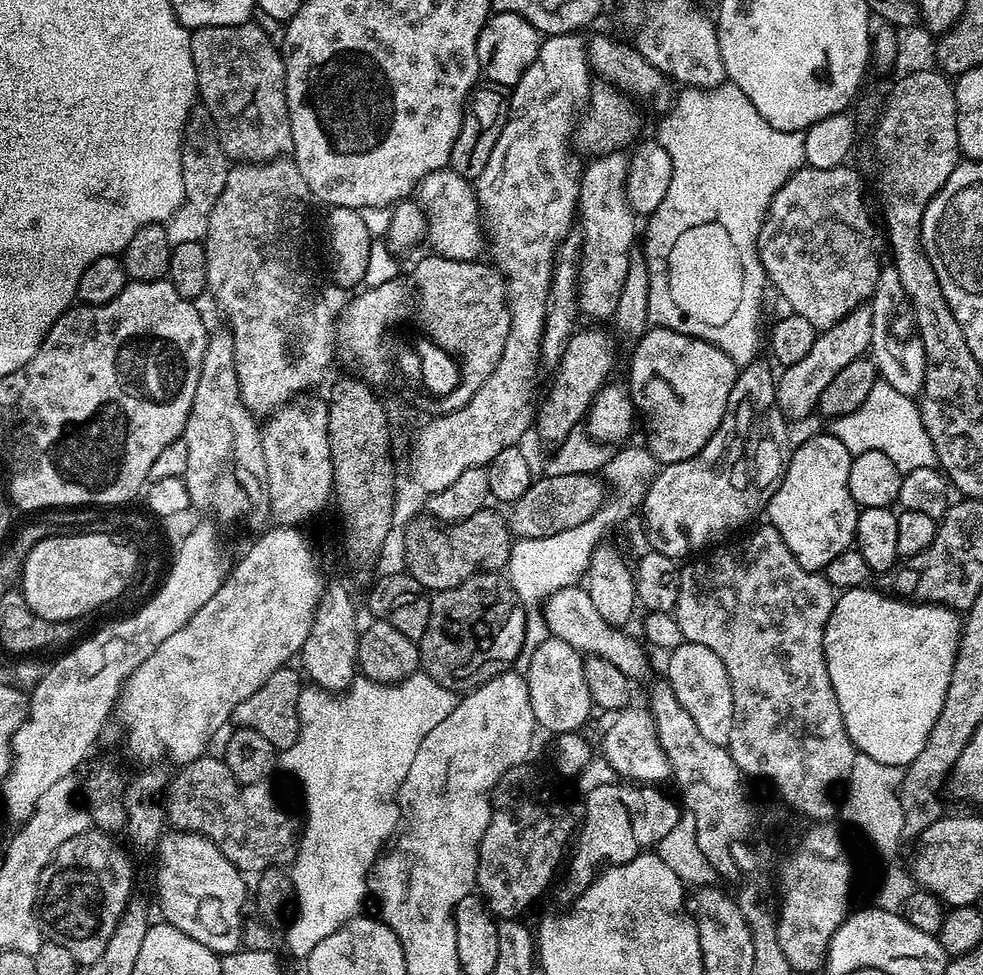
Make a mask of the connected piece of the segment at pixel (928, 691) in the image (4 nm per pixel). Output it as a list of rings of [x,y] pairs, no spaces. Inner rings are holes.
[[[850,588],[836,596],[836,604],[824,627],[826,670],[852,745],[877,762],[905,769],[926,746],[927,736],[946,701],[959,650],[962,620],[943,604],[909,602],[873,588]]]

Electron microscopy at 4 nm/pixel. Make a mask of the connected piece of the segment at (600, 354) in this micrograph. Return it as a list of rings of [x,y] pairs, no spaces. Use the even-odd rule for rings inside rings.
[[[604,326],[588,327],[592,328],[581,327],[573,332],[566,342],[560,361],[554,366],[553,372],[556,373],[552,376],[552,385],[549,386],[544,401],[541,404],[539,401],[534,412],[534,432],[536,428],[537,434],[550,446],[560,445],[571,431],[581,427],[588,407],[609,379],[612,359],[616,356],[613,333]],[[604,328],[607,328],[609,333]]]

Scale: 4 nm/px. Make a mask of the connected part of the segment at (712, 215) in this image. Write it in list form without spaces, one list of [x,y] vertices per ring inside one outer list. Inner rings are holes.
[[[723,82],[716,88],[685,87],[684,93],[677,95],[672,101],[672,107],[663,113],[660,125],[654,132],[654,138],[670,154],[670,162],[674,165],[674,175],[670,178],[670,187],[666,190],[666,198],[647,217],[642,228],[642,247],[645,254],[646,268],[649,271],[649,314],[648,319],[655,327],[669,328],[678,334],[693,336],[699,340],[710,342],[725,352],[738,366],[753,363],[757,359],[756,351],[762,348],[762,328],[760,332],[760,299],[766,289],[766,277],[764,267],[758,254],[758,234],[764,221],[764,215],[768,212],[770,202],[778,190],[797,172],[805,167],[806,149],[804,132],[787,132],[786,130],[774,130],[758,110],[754,110],[754,102],[738,90],[738,86],[731,82]]]

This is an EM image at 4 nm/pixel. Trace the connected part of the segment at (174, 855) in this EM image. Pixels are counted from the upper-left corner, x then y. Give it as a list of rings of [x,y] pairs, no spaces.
[[[165,831],[158,841],[160,869],[156,872],[156,896],[160,899],[160,912],[167,923],[173,924],[182,934],[190,934],[194,942],[202,942],[211,952],[225,954],[241,947],[244,938],[244,880],[245,873],[228,861],[212,840],[196,832]]]

